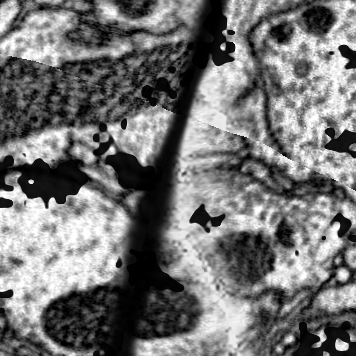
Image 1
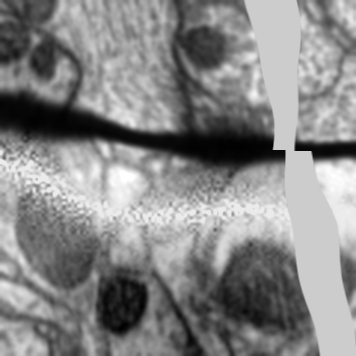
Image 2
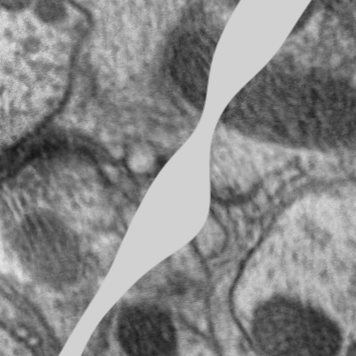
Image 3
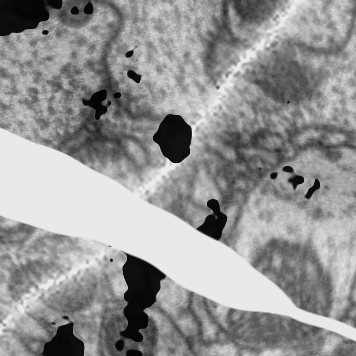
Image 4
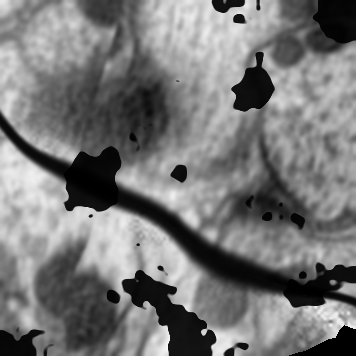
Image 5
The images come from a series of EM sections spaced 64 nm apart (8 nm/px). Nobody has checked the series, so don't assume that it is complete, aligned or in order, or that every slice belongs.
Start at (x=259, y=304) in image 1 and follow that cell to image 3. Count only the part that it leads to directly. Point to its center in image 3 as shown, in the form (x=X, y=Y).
(x=154, y=286)

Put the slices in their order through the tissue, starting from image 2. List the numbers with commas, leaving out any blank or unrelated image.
2, 4, 5, 3, 1

